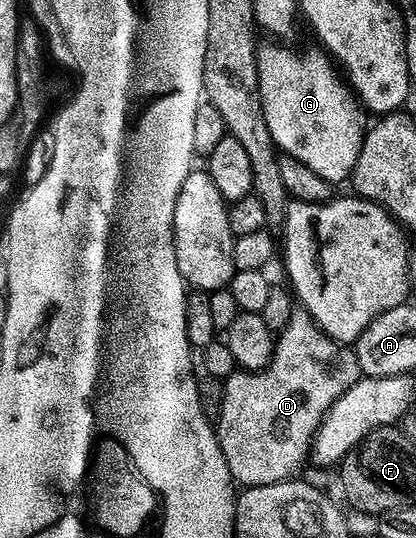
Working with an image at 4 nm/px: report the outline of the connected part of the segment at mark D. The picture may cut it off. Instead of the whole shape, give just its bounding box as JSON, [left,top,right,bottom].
[214,309,362,488]

